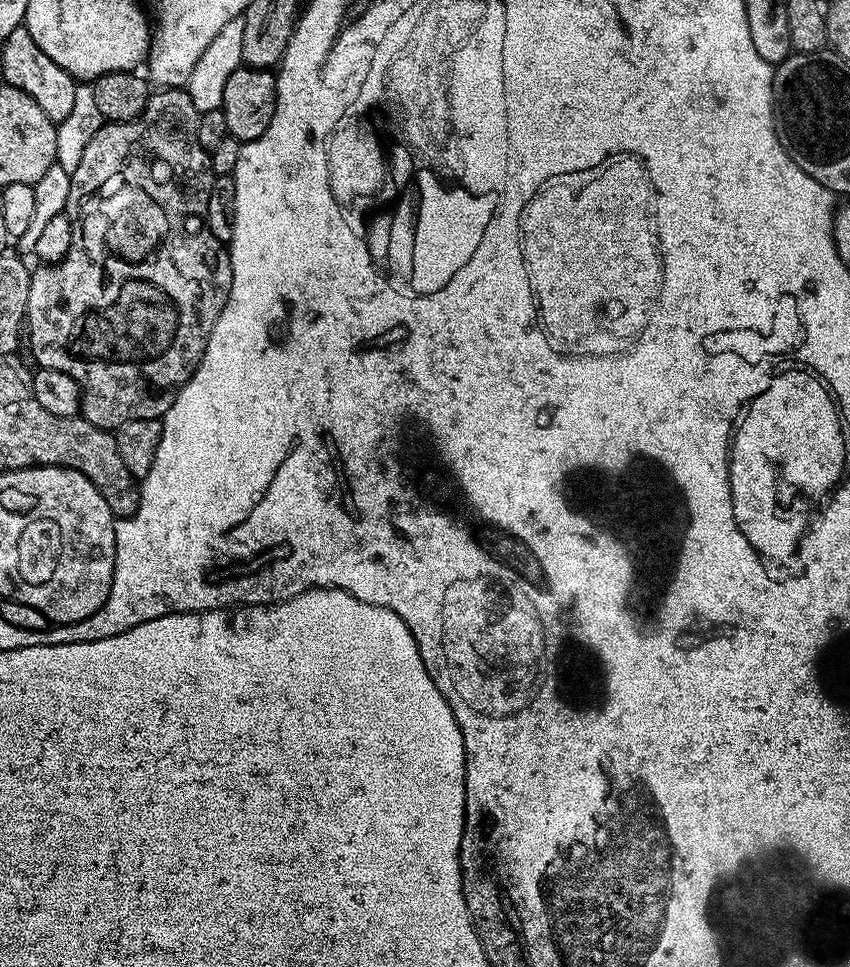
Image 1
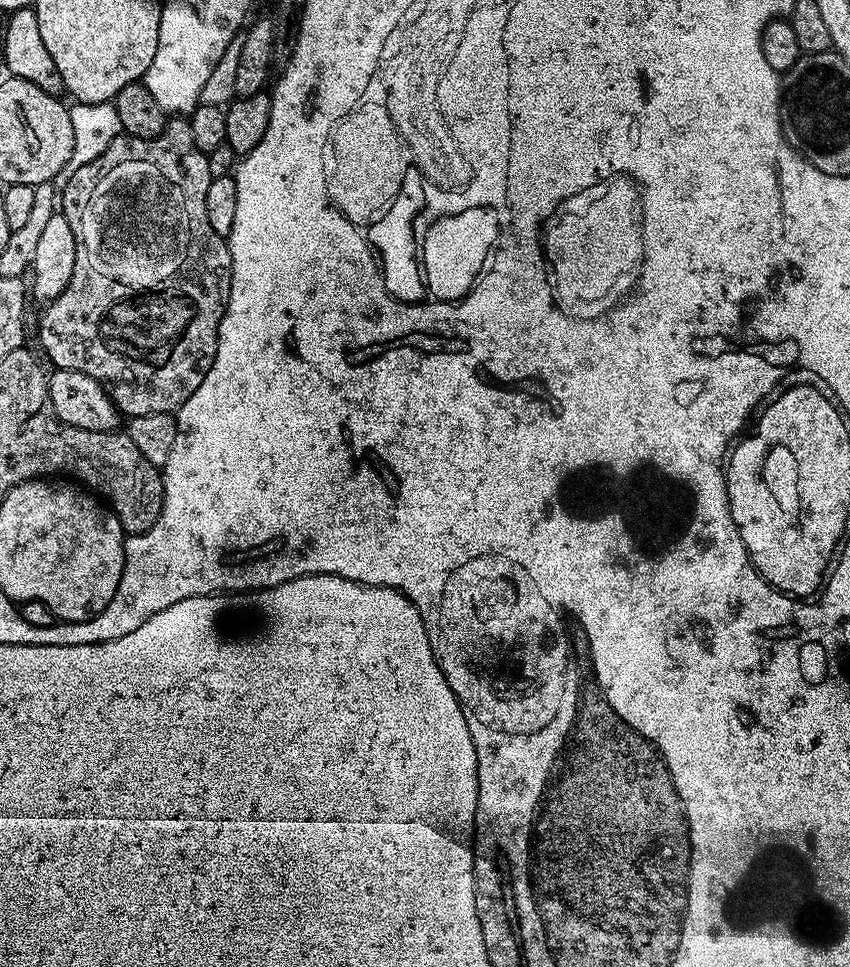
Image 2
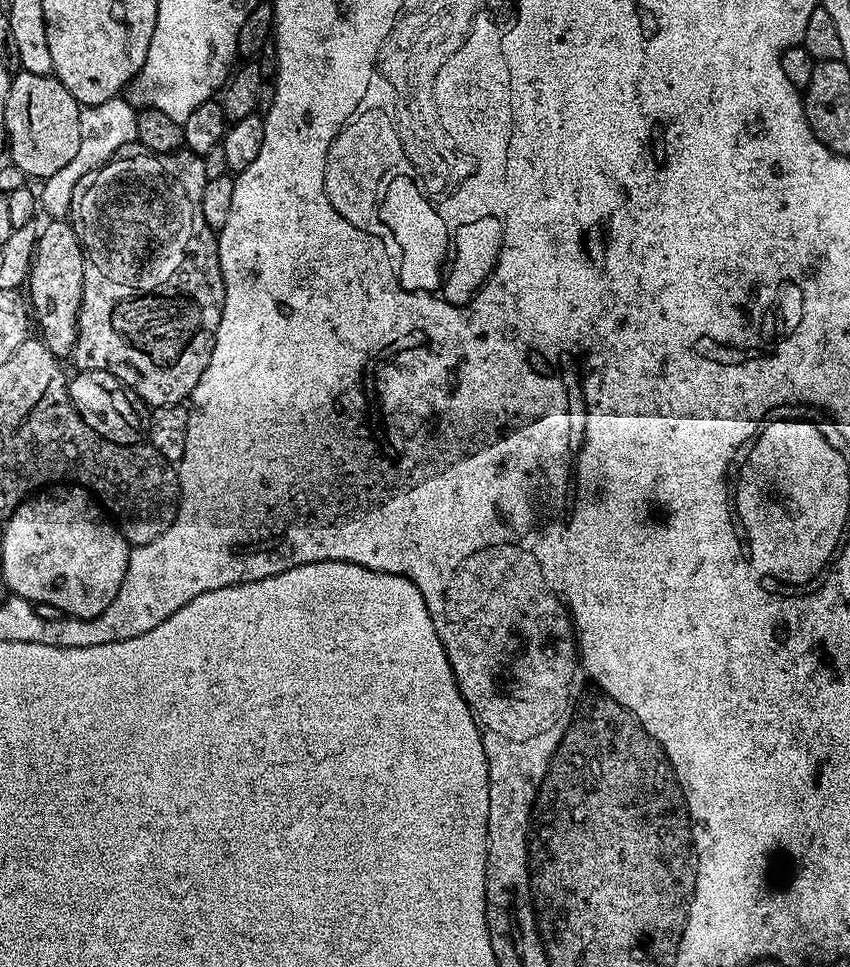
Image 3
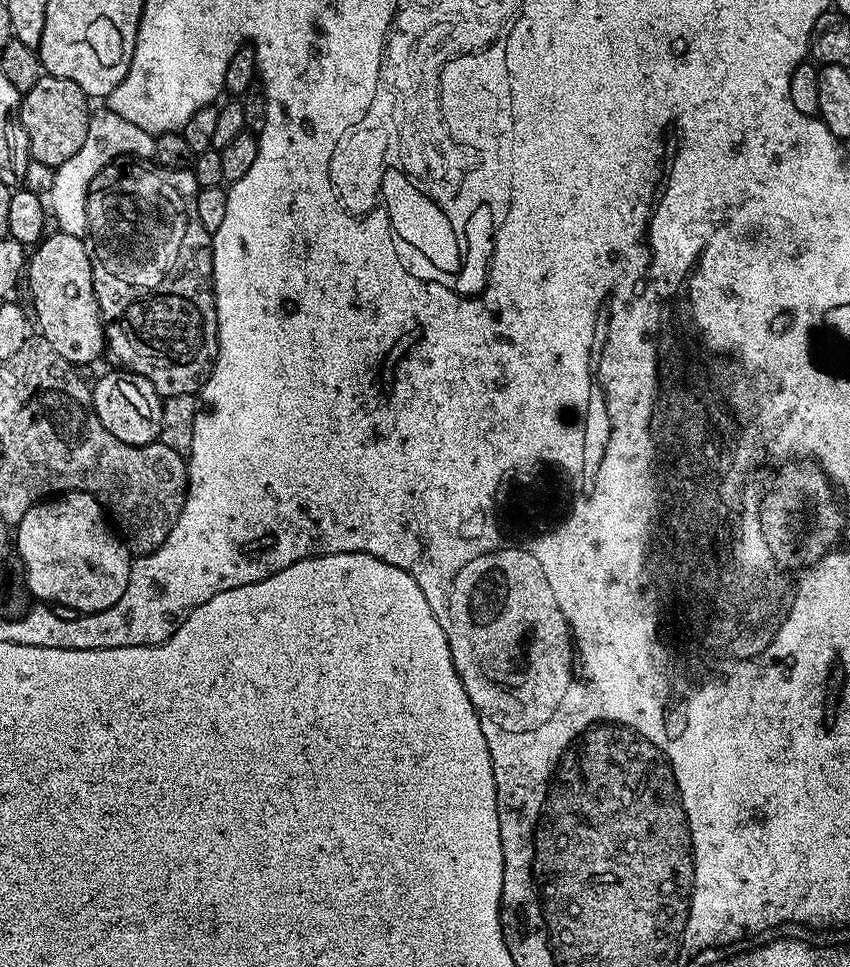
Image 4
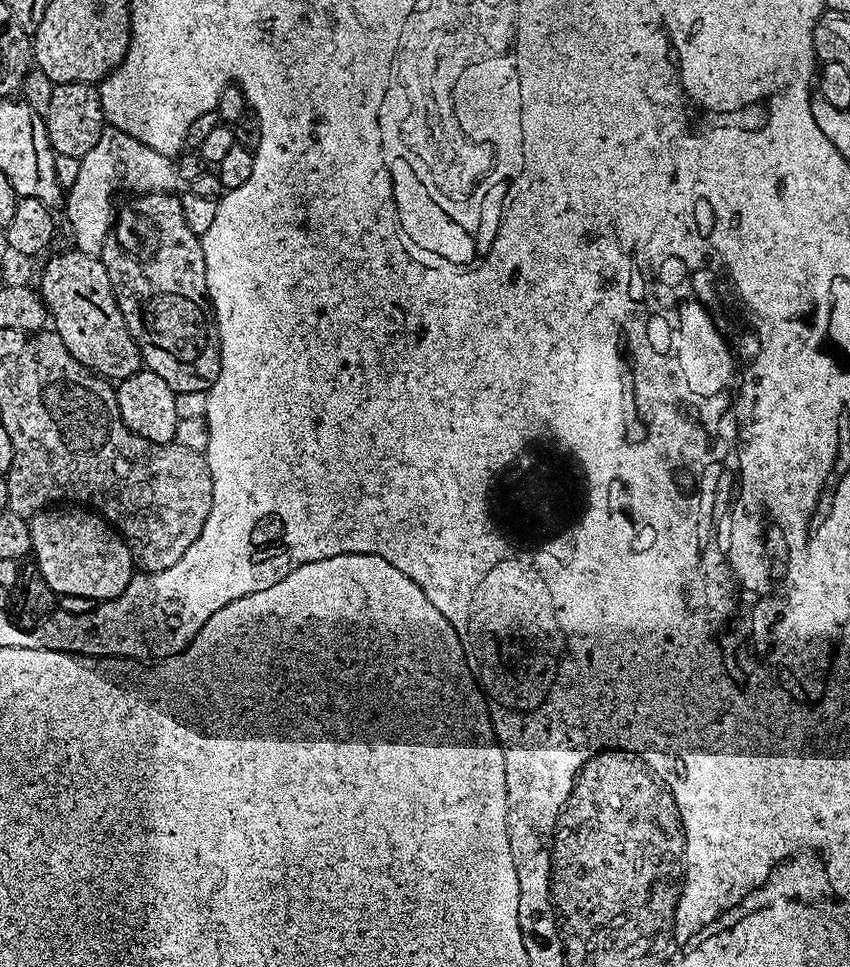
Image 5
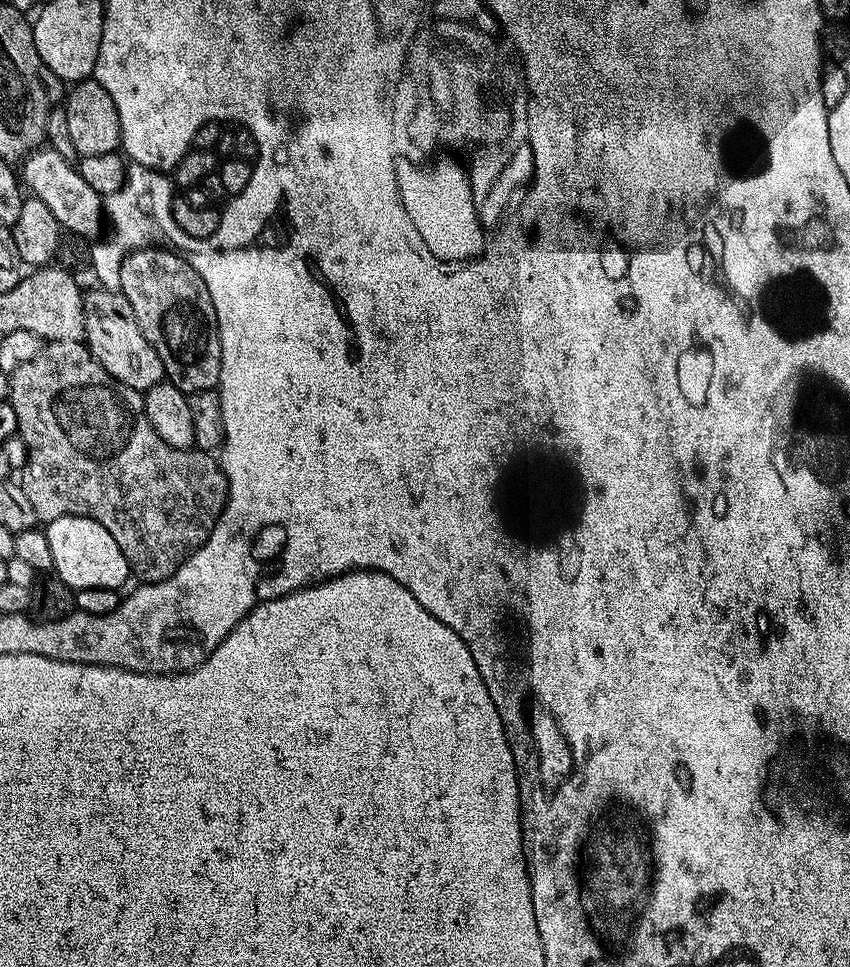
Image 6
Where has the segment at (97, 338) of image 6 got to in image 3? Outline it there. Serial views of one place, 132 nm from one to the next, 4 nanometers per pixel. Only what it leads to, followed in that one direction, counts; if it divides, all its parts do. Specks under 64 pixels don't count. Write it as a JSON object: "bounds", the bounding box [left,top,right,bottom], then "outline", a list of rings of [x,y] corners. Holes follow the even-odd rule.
{"bounds":[26,219,84,358],"outline":[[[53,219],[46,224],[48,225],[41,227],[38,232],[36,253],[32,255],[32,271],[26,281],[26,292],[30,297],[35,323],[36,320],[40,323],[39,335],[44,345],[57,358],[68,358],[72,355],[72,347],[76,341],[76,323],[82,302],[84,251],[81,250],[78,238],[67,219]]]}

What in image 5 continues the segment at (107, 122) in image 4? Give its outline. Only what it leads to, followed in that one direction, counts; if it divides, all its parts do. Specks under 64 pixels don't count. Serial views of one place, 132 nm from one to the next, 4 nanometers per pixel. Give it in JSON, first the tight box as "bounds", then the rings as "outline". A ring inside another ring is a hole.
{"bounds":[64,126,182,256],"outline":[[[106,126],[102,132],[102,136],[98,142],[94,144],[92,150],[80,159],[78,177],[75,178],[71,187],[67,189],[64,198],[64,207],[66,206],[67,223],[73,226],[76,247],[79,252],[97,256],[100,254],[105,244],[105,238],[111,228],[114,219],[114,204],[112,208],[112,200],[114,194],[120,190],[128,191],[128,194],[144,195],[146,193],[171,192],[176,190],[179,182],[182,182],[180,171],[177,168],[176,160],[151,150],[150,146],[145,146],[137,140],[126,134],[125,131],[118,130],[111,126]]]}

